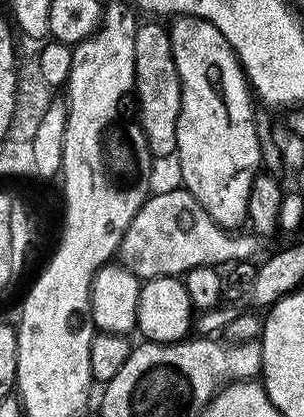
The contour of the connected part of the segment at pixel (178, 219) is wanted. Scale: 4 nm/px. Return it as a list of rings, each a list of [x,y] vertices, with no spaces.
[[[176,189],[165,190],[162,194],[150,193],[147,201],[139,208],[139,212],[135,212],[135,216],[121,240],[120,265],[127,267],[136,278],[148,280],[183,276],[188,270],[194,270],[200,266],[225,268],[234,262],[248,262],[258,257],[256,254],[259,238],[256,233],[237,234],[241,232],[221,226],[201,207],[199,200],[195,200],[195,196],[190,190]]]

